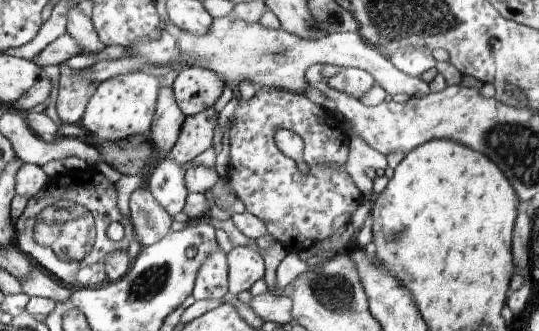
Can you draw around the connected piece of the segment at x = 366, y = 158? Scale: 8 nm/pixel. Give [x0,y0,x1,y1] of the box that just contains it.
[345,134,387,199]

